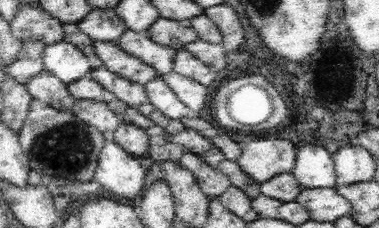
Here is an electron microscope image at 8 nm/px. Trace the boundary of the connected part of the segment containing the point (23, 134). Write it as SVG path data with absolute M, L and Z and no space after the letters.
M32 100L27 118L22 124L18 137L30 170L47 176L63 177L75 181L93 181L98 166L98 156L105 135L85 124L70 110L53 108L40 100Z

